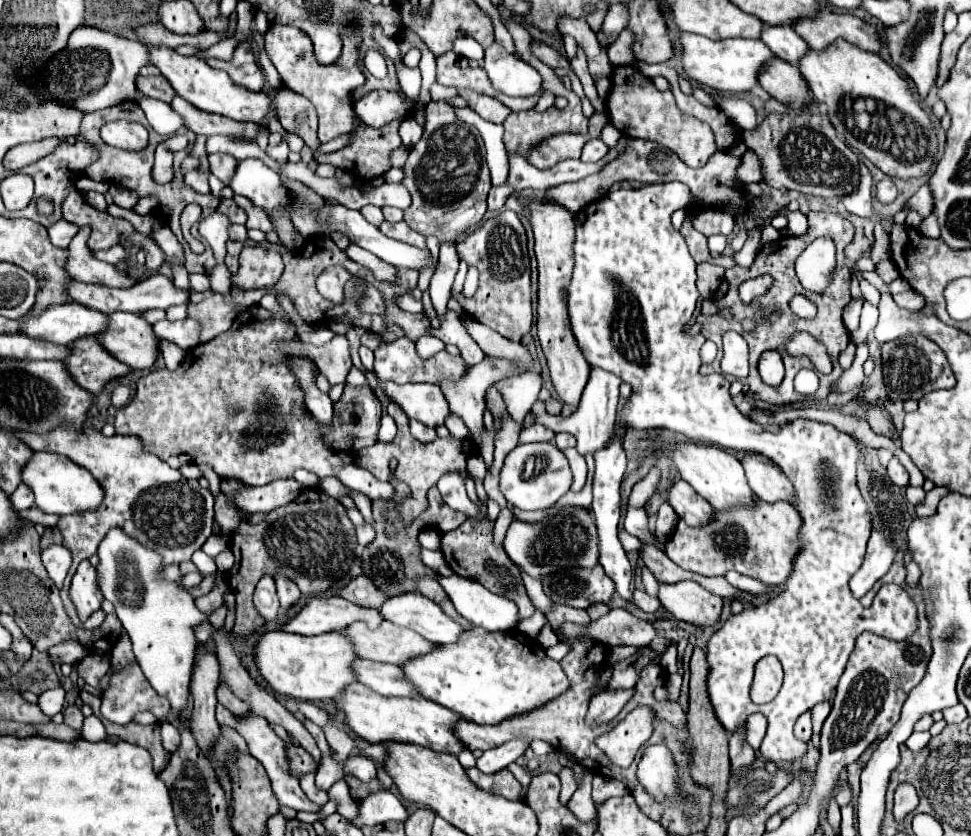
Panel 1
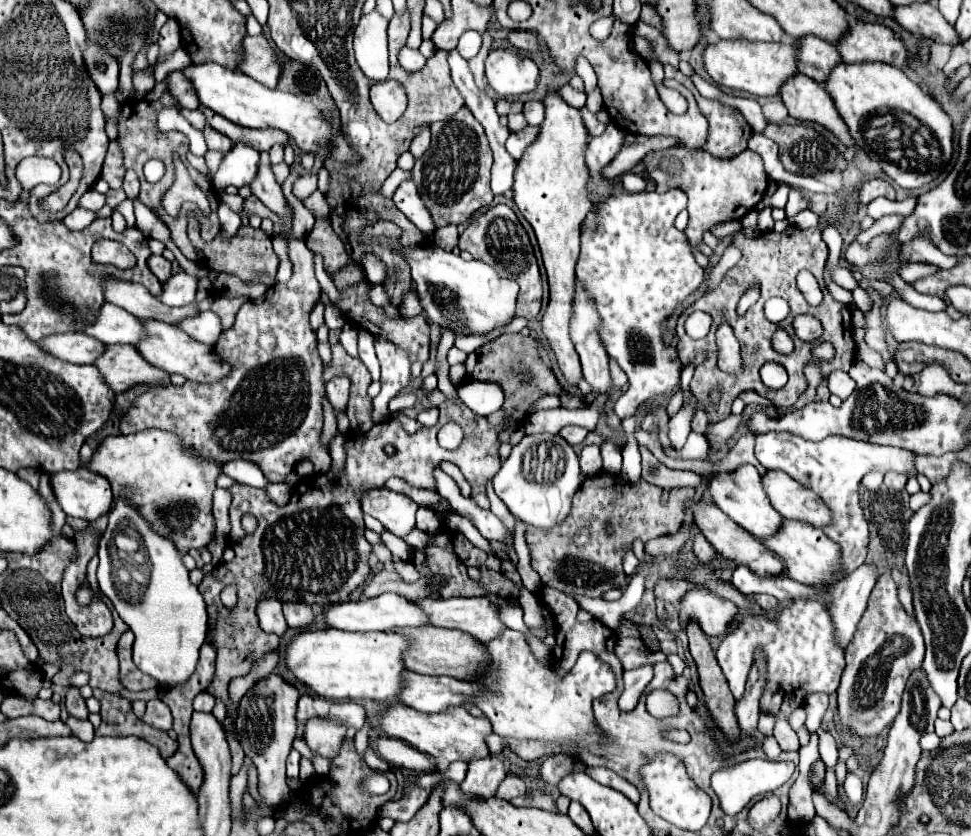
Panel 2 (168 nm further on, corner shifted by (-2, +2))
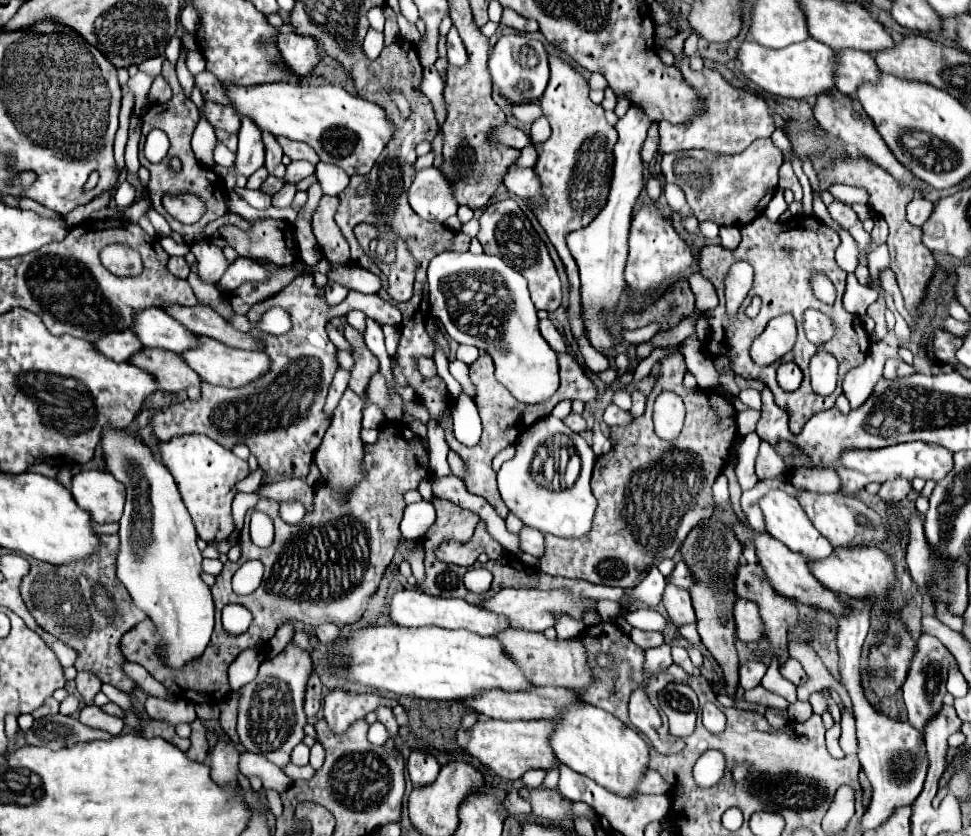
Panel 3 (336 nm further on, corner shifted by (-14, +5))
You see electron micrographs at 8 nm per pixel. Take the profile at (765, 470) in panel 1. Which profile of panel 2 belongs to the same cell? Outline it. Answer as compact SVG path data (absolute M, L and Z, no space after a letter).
M769 471L763 477L763 487L769 495L771 505L785 517L793 521L803 521L807 525L823 529L831 523L831 511L823 505L821 497L815 495L805 485L799 485L783 471Z

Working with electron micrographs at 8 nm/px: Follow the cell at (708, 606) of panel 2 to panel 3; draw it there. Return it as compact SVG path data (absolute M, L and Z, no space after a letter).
M737 598L733 606L733 618L735 618L735 634L739 640L755 642L763 636L763 624L755 602Z

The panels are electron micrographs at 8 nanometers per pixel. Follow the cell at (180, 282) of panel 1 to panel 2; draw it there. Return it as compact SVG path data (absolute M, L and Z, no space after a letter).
M137 197L133 199L133 207L135 207L135 217L137 217L137 227L145 237L159 239L159 241L169 239L169 229Z

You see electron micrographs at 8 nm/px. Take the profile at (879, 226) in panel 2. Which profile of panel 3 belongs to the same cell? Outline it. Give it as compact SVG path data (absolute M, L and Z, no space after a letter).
M917 196L906 207L906 218L913 226L921 227L921 224L931 216L933 202Z

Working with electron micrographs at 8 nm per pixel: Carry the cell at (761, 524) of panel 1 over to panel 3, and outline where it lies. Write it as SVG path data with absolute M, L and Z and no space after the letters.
M837 546L831 556L821 560L807 560L811 574L829 590L847 594L851 598L879 598L887 596L895 580L891 558L877 546Z

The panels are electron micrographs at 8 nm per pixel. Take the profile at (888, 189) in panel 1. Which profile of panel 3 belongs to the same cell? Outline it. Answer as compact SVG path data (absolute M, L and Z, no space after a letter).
M837 158L837 160L833 160L829 164L829 168L819 172L819 182L821 182L821 188L827 188L829 184L849 184L849 186L865 188L869 192L871 208L877 214L881 214L888 224L887 246L889 246L889 254L891 254L891 270L897 274L897 284L899 284L899 288L903 292L907 310L911 314L915 314L915 308L917 308L919 300L923 298L925 286L931 280L933 272L935 272L933 254L921 244L921 228L911 225L906 218L906 206L913 200L915 192L911 188L907 188L907 186L901 186L883 168L867 164L867 162L861 162L861 160L853 160L853 158Z

